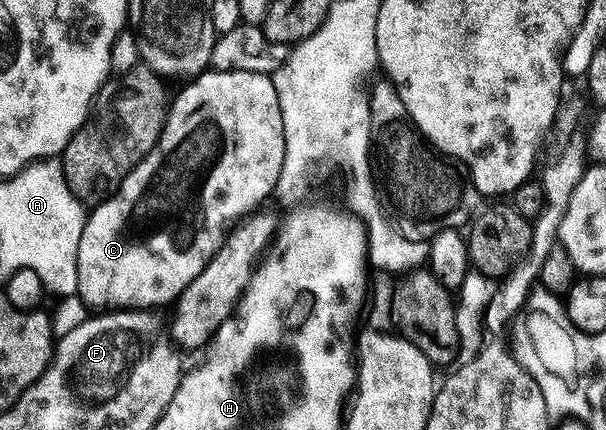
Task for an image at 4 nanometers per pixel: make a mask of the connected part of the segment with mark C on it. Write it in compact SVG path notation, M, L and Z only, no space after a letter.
M208 68L197 77L192 77L179 94L174 94L167 110L167 118L155 146L125 175L125 179L119 185L119 190L106 201L99 202L88 212L87 222L81 231L81 243L77 249L77 277L79 279L78 300L83 300L91 308L91 311L114 311L116 309L155 309L170 306L178 301L179 296L205 271L209 259L217 255L220 247L226 243L232 229L243 220L250 217L264 204L263 201L271 192L276 192L279 176L281 175L281 163L285 159L285 131L281 119L281 107L277 99L274 80L266 73L254 73L253 71L221 71Z

